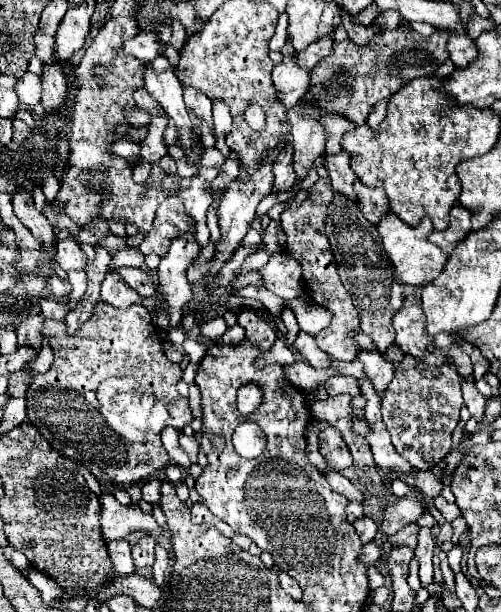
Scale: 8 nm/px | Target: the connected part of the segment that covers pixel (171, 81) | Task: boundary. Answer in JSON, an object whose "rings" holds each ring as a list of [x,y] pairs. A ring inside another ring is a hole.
{"rings":[[[143,64],[143,82],[145,90],[161,104],[161,108],[169,114],[171,120],[177,124],[179,142],[189,158],[189,162],[199,164],[201,154],[199,148],[191,140],[191,120],[183,102],[183,88],[175,76],[175,72],[155,72],[151,64]]]}

